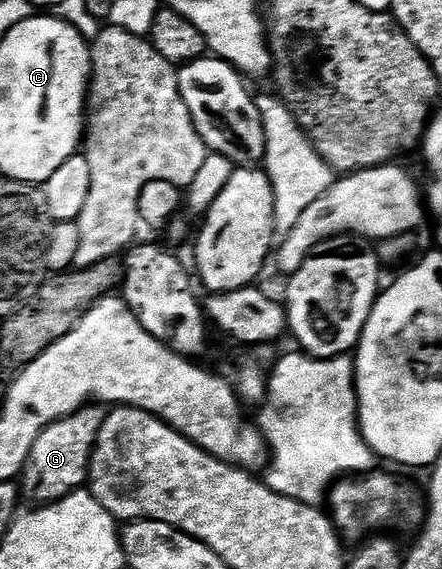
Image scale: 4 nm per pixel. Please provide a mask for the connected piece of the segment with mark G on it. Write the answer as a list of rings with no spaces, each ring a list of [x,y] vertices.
[[[88,404],[81,407],[76,414],[59,418],[49,424],[41,432],[41,436],[33,440],[33,448],[21,471],[21,494],[26,501],[27,498],[31,501],[28,503],[56,502],[88,485],[91,453],[101,432],[101,424],[106,418],[107,410],[102,405]]]

